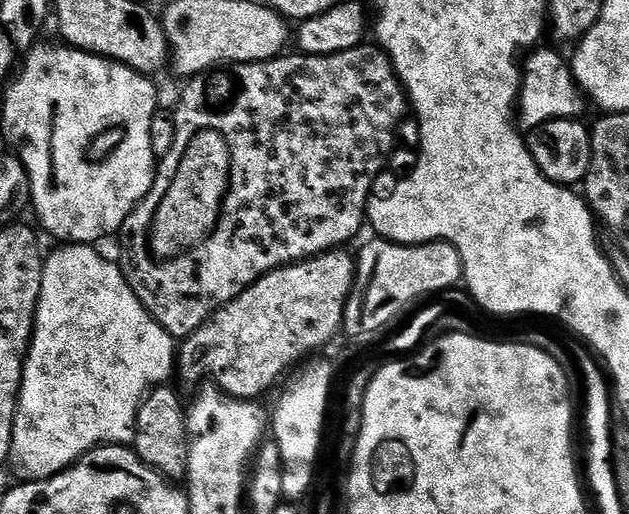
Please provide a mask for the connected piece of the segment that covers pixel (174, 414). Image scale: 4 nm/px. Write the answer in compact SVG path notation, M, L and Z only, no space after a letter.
M157 386L145 396L136 415L136 439L134 450L140 455L140 463L148 465L172 482L180 482L187 474L188 432L186 404L169 386Z

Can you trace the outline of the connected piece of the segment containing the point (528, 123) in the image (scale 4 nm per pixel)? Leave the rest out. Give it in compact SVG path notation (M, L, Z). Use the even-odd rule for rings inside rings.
M544 48L533 49L525 57L522 64L522 83L520 97L517 100L517 121L519 127L526 132L532 131L550 120L575 119L584 113L585 97L580 92L572 73L569 61L554 50Z

